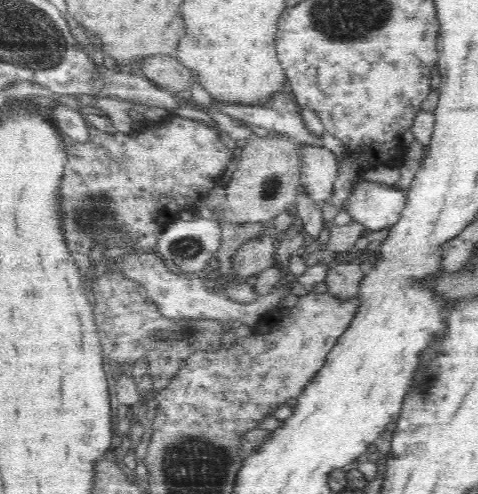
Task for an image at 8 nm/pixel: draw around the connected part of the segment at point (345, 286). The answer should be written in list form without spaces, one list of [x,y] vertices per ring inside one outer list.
[[[342,263],[331,267],[324,279],[328,293],[341,300],[357,297],[361,279],[366,269],[352,263]]]

